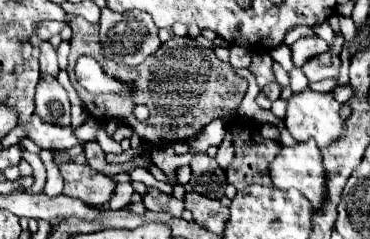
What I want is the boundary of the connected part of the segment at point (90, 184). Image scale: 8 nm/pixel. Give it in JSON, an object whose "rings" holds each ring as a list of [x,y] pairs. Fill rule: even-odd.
{"rings":[[[61,164],[61,176],[65,180],[63,194],[79,198],[85,204],[107,204],[115,182],[87,164]]]}

